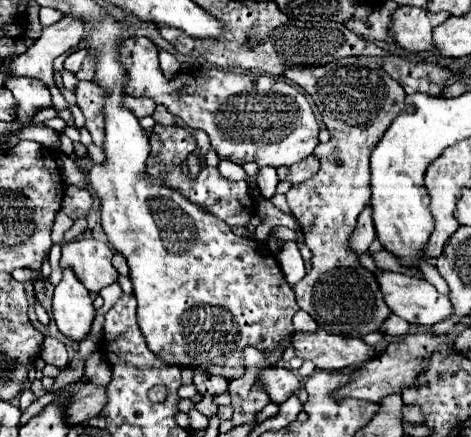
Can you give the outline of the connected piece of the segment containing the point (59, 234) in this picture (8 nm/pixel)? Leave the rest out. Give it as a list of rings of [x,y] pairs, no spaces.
[[[59,212],[57,216],[55,216],[55,224],[52,227],[51,239],[52,242],[61,242],[63,240],[63,234],[69,230],[73,226],[73,220],[69,218],[69,216],[65,216],[63,212]]]

